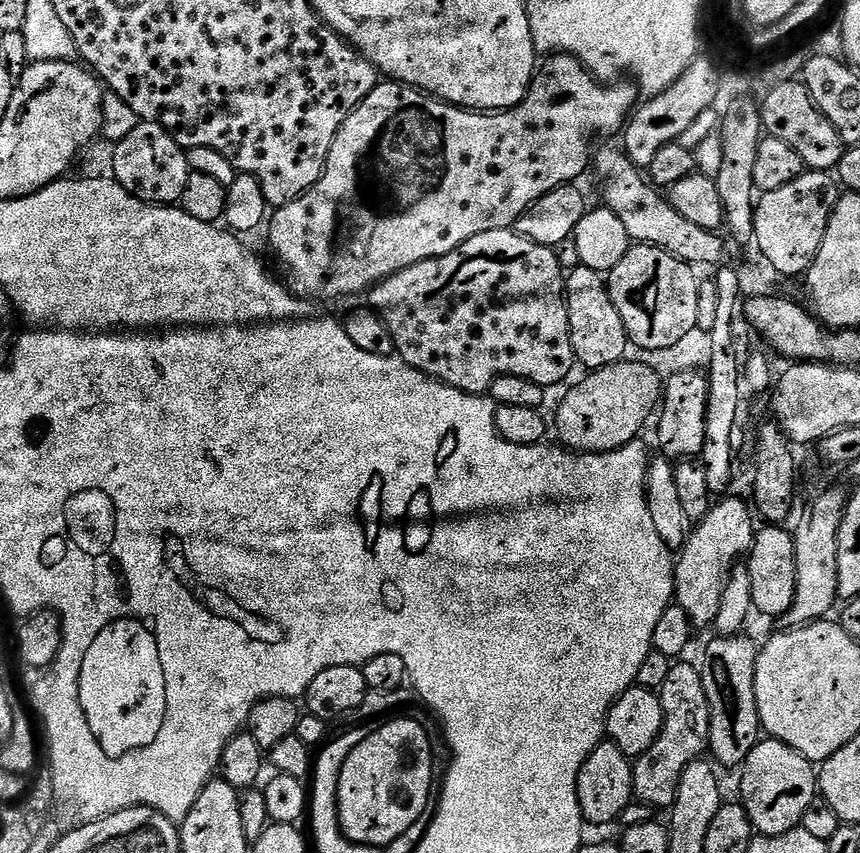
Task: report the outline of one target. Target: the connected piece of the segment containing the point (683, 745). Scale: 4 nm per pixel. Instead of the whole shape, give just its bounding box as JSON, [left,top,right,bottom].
[632,663,710,810]

